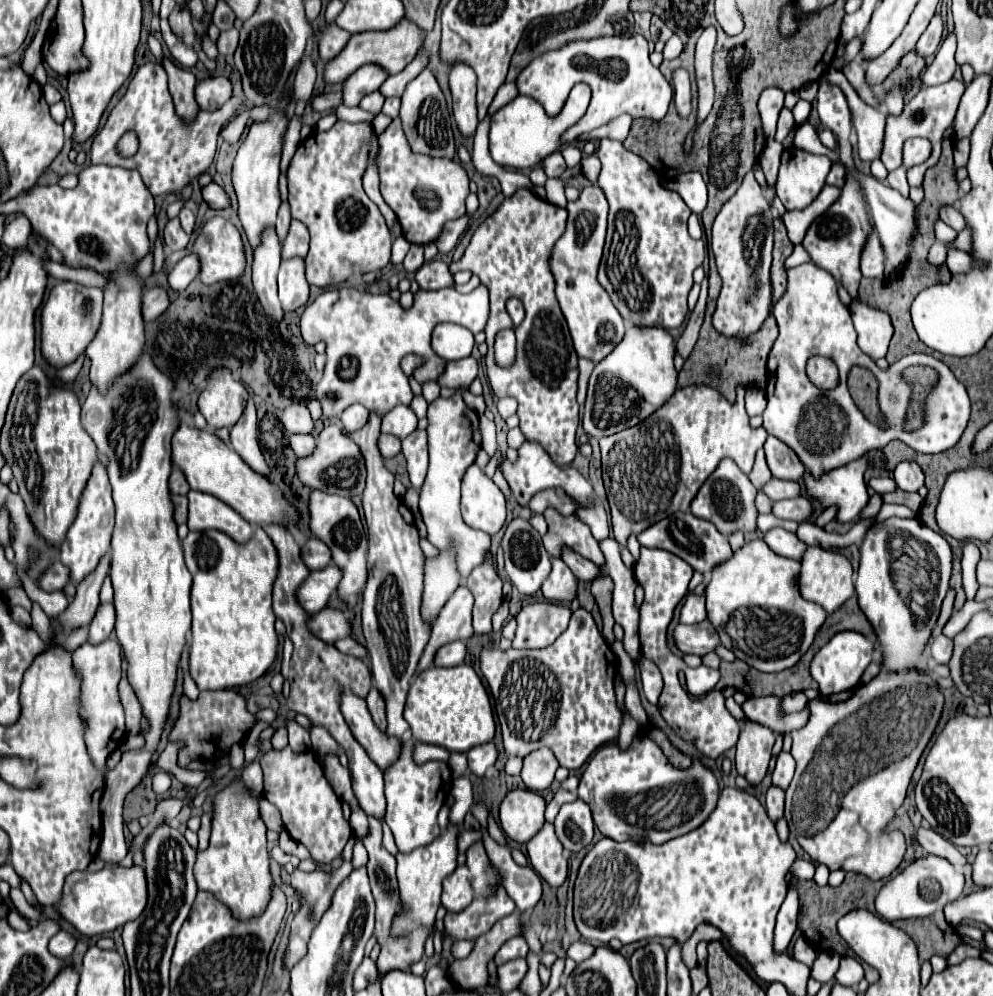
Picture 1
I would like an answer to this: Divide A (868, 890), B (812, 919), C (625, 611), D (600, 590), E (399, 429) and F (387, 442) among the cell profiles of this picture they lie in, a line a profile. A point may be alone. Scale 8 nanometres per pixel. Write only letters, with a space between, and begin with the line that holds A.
A B
C
D
E
F

